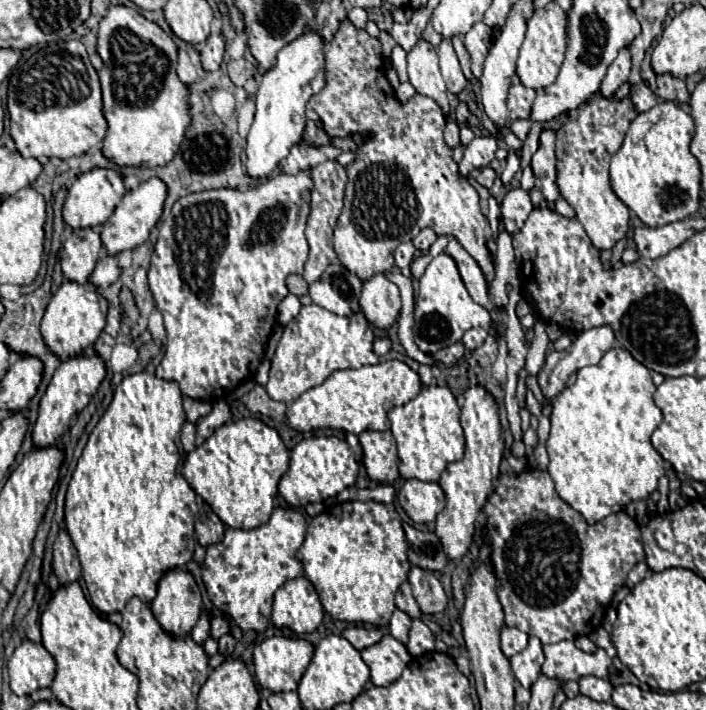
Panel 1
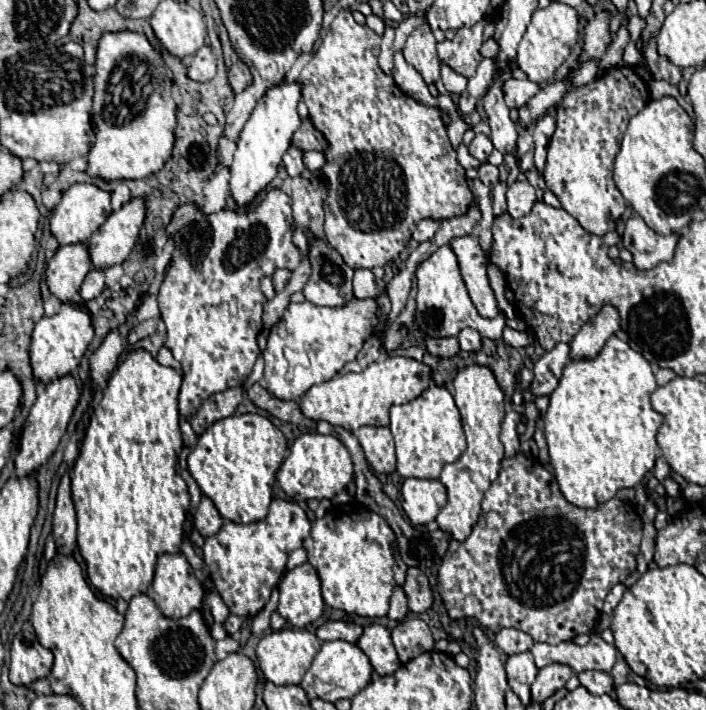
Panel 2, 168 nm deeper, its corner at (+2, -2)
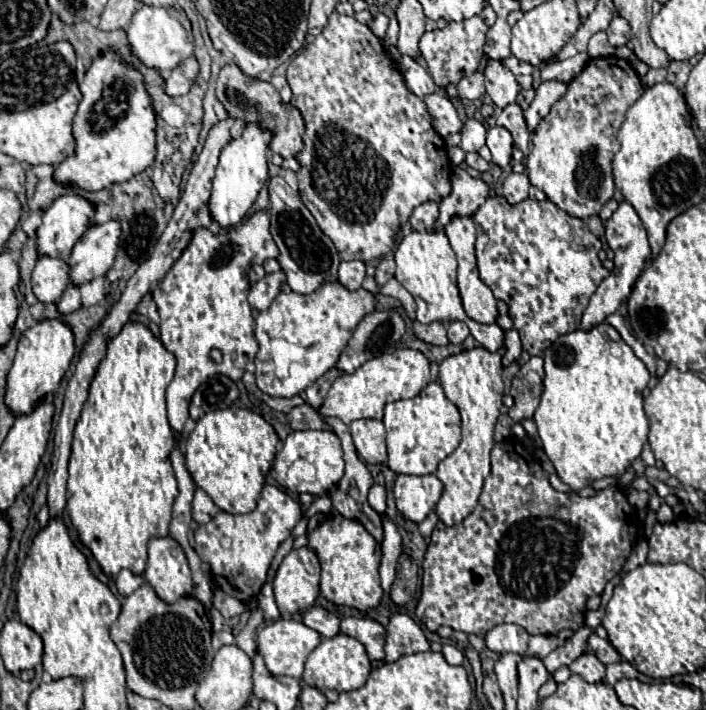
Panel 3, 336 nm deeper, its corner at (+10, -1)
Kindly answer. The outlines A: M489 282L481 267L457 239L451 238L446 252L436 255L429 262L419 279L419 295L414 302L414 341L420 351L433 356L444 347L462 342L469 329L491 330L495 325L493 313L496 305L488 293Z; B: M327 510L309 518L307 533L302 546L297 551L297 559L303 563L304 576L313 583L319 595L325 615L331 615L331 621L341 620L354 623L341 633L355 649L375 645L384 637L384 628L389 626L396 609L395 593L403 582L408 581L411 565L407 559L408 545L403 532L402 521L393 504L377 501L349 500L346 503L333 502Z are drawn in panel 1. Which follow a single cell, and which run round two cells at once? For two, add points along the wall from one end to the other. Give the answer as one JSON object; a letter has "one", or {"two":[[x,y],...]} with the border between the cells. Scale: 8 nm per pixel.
{"A":{"two":[[446,251],[453,259],[468,294],[492,313]]},"B":{"two":[[354,625],[369,624],[383,629]]}}

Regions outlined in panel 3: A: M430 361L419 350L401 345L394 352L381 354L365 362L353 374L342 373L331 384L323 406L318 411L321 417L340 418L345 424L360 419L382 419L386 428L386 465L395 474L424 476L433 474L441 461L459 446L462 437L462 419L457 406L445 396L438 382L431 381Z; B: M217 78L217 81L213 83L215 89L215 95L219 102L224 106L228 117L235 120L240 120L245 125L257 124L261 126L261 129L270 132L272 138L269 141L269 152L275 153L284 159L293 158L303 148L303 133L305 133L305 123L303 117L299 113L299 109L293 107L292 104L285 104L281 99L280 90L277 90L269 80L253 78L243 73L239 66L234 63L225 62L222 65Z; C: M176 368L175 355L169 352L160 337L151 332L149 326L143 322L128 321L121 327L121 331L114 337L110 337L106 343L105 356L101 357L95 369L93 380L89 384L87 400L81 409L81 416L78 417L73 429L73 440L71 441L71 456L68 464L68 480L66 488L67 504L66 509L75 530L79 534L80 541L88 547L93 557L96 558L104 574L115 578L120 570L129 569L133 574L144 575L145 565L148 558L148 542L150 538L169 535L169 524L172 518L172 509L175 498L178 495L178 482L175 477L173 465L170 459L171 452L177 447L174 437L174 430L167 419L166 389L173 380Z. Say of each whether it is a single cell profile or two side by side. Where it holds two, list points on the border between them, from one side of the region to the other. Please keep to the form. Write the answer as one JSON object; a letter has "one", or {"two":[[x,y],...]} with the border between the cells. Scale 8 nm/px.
{"A":{"two":[[432,381],[412,397],[388,402],[383,407],[382,418]]},"B":"one","C":"one"}

